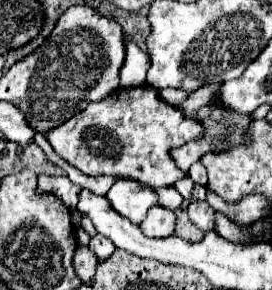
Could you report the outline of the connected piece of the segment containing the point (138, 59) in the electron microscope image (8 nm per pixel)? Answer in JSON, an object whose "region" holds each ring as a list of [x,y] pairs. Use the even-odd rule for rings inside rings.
{"region":[[[126,40],[126,60],[120,70],[120,88],[142,86],[146,82],[148,66],[150,66],[148,54],[140,50],[136,42]]]}

